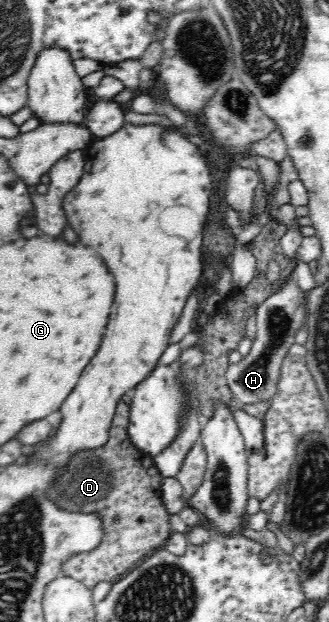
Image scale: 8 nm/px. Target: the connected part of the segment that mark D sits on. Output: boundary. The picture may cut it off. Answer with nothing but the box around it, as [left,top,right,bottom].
[49,403,172,589]

